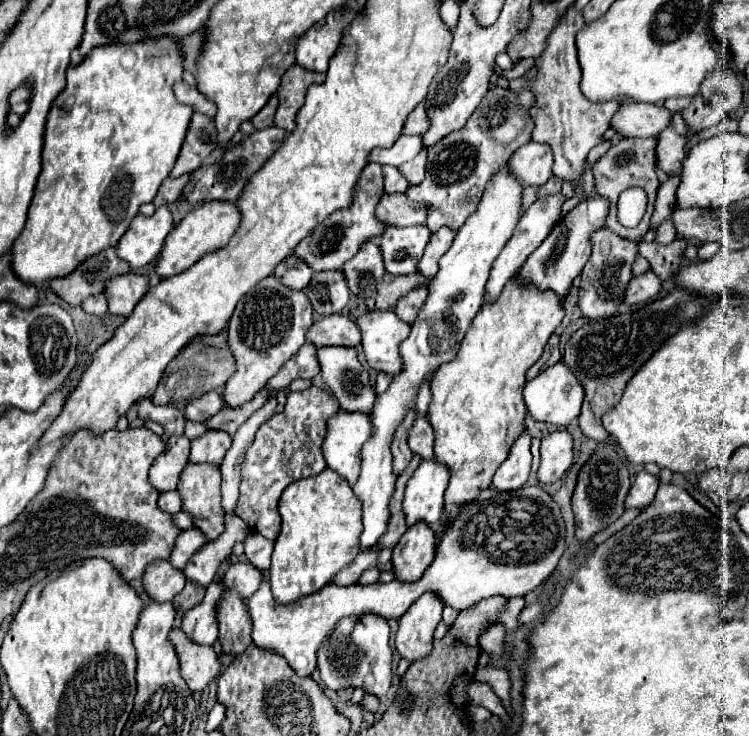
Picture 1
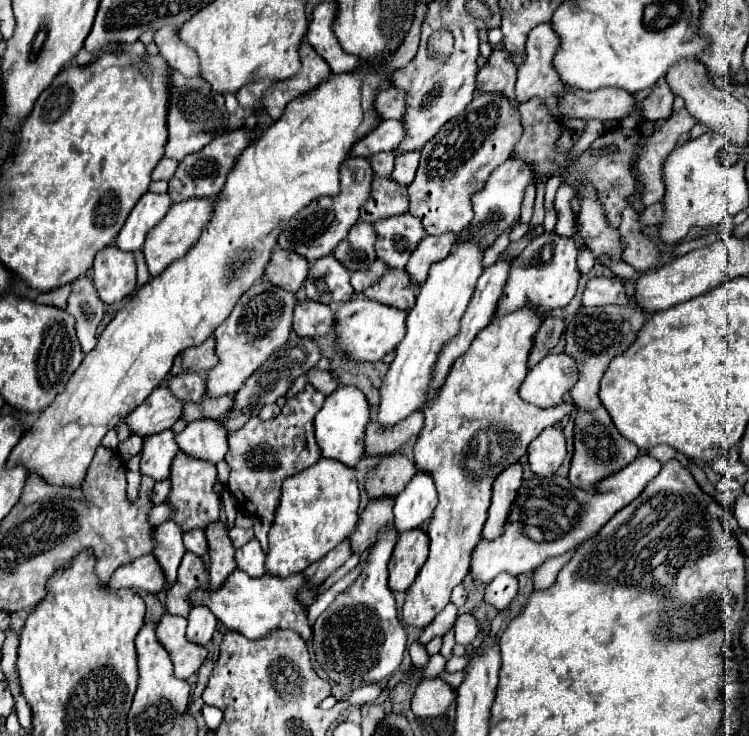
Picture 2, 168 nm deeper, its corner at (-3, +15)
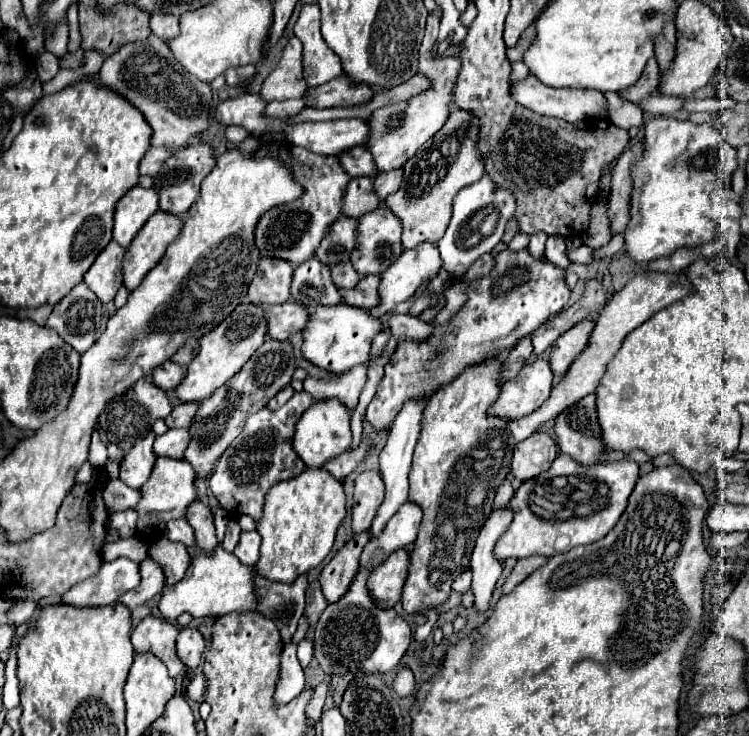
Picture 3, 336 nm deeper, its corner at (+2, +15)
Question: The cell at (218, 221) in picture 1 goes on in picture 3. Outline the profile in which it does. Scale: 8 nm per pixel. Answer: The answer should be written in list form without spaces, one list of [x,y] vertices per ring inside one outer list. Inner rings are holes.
[[[156,211],[138,231],[124,257],[124,285],[132,291],[160,263],[170,243],[174,243],[184,225],[174,213]]]

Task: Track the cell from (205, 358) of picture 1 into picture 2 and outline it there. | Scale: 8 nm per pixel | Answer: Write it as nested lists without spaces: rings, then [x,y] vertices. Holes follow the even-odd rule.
[[[209,337],[207,341],[203,341],[197,347],[185,349],[181,353],[181,367],[183,371],[193,371],[193,373],[205,373],[207,369],[211,369],[211,365],[215,365],[217,357],[215,357],[215,339]]]

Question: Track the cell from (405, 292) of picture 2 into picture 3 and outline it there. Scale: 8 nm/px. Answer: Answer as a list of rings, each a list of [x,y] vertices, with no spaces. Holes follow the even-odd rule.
[[[362,277],[354,289],[340,289],[342,301],[362,309],[374,309],[374,305],[378,305],[378,285],[380,277]]]

